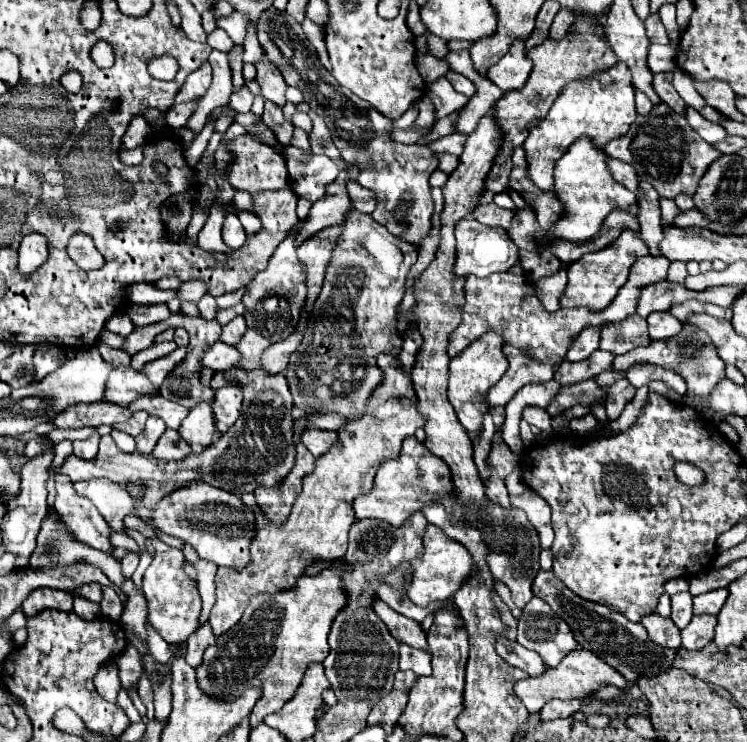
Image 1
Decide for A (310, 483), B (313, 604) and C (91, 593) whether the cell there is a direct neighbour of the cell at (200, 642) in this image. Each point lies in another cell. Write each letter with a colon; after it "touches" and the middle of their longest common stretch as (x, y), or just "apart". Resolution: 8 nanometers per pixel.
A: touches (212, 629)
B: touches (204, 651)
C: apart

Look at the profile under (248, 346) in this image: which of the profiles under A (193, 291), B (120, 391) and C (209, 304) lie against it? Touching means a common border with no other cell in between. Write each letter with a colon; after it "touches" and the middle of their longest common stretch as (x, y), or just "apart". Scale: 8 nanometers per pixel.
A: apart
B: apart
C: apart

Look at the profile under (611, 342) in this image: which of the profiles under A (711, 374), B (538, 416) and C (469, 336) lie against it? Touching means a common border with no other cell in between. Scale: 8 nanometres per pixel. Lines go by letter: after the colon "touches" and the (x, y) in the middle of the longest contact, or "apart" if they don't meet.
A: touches (633, 348)
B: apart
C: touches (621, 320)

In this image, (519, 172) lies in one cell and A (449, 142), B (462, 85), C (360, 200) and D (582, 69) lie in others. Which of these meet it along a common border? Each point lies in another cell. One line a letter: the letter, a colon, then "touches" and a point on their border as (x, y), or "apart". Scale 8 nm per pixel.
A: apart
B: apart
C: apart
D: touches (511, 164)

